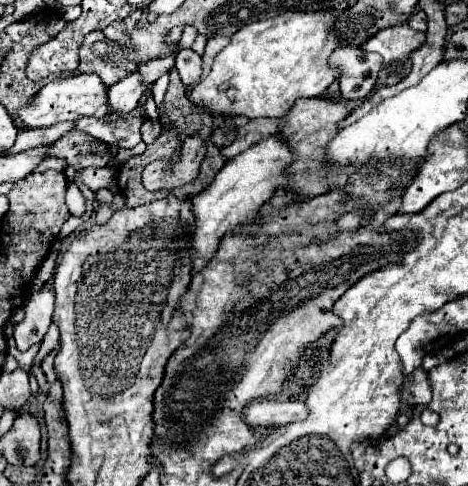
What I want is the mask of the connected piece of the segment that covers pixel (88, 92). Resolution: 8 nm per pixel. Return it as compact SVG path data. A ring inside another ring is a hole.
M77 75L77 77L67 77L67 79L57 79L47 83L35 97L33 101L19 111L19 117L27 123L29 129L37 127L49 127L59 121L77 121L77 117L105 117L111 113L111 105L107 101L107 85L95 75Z

